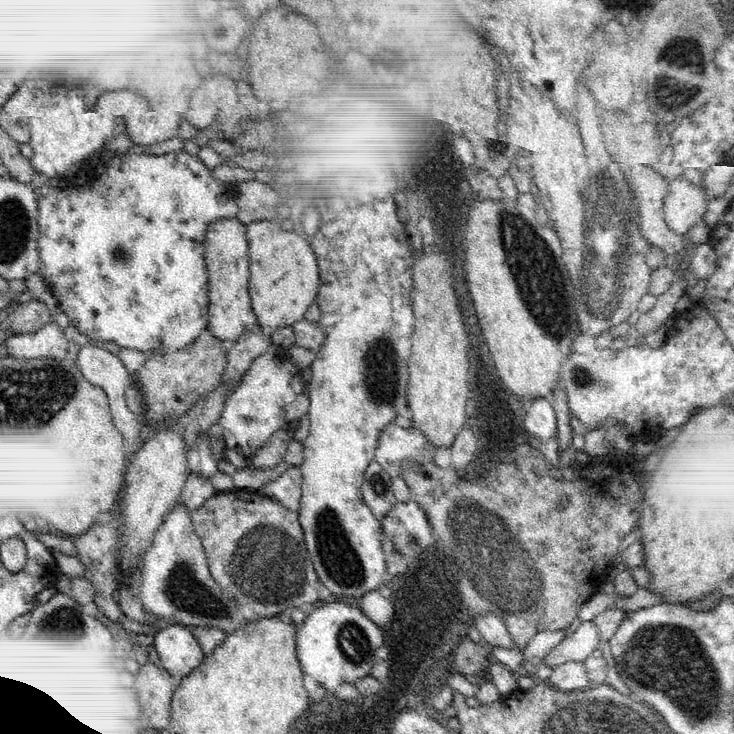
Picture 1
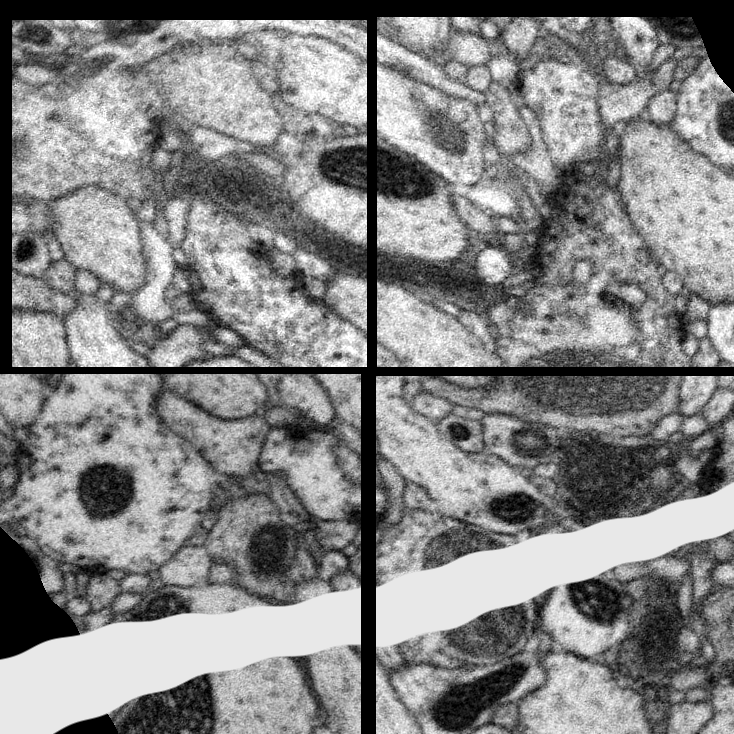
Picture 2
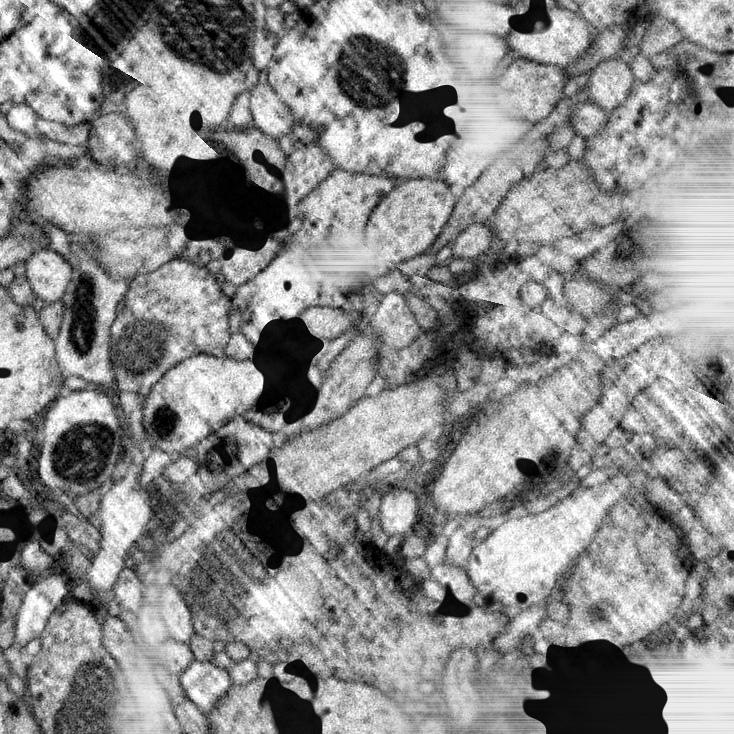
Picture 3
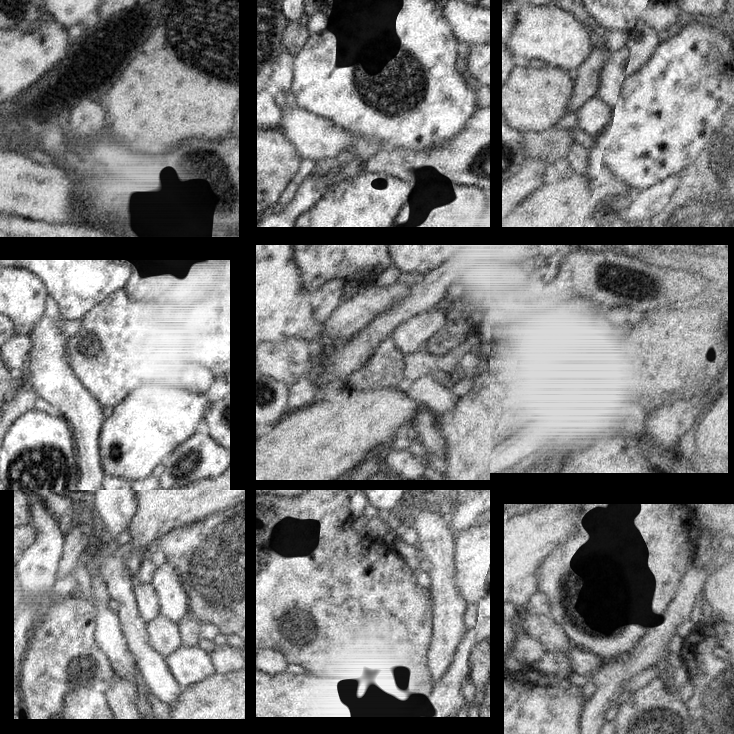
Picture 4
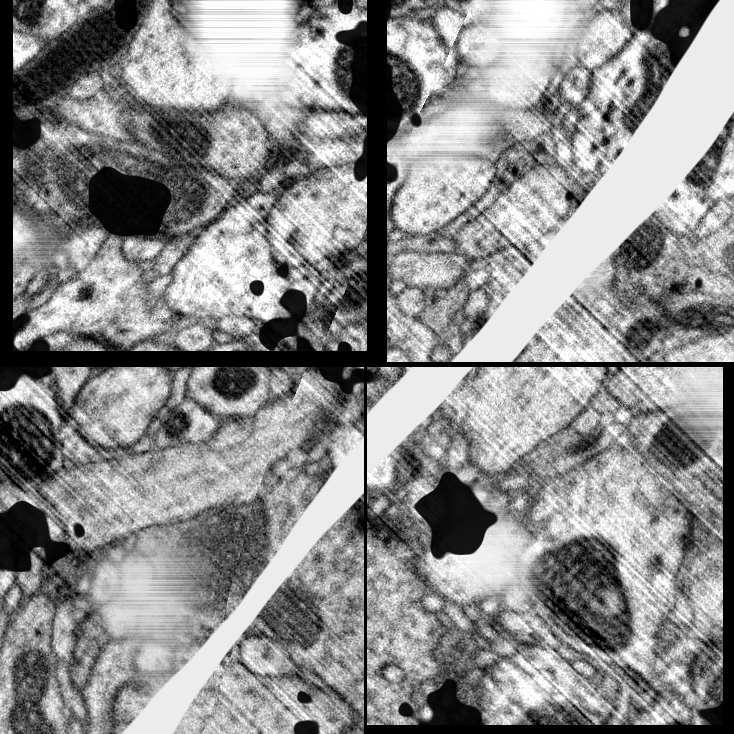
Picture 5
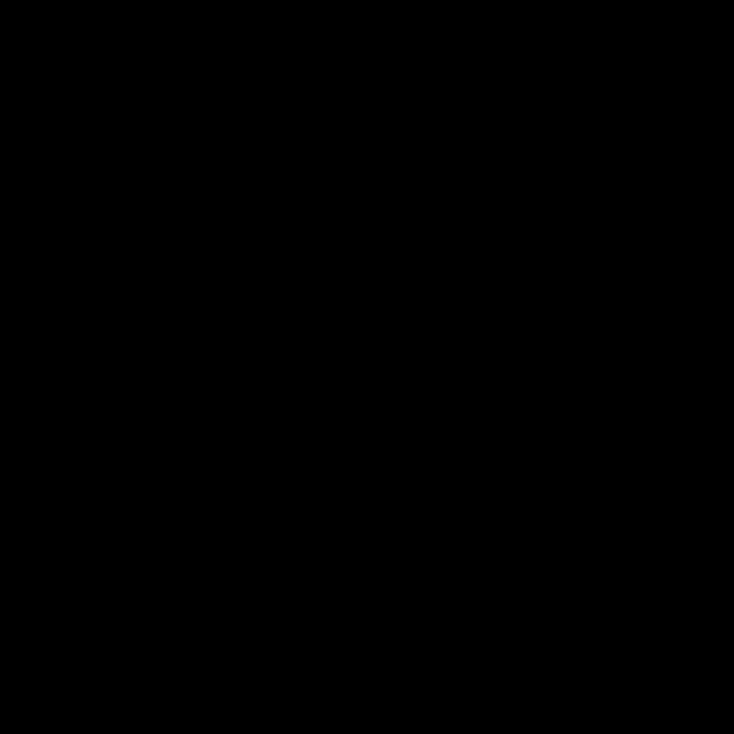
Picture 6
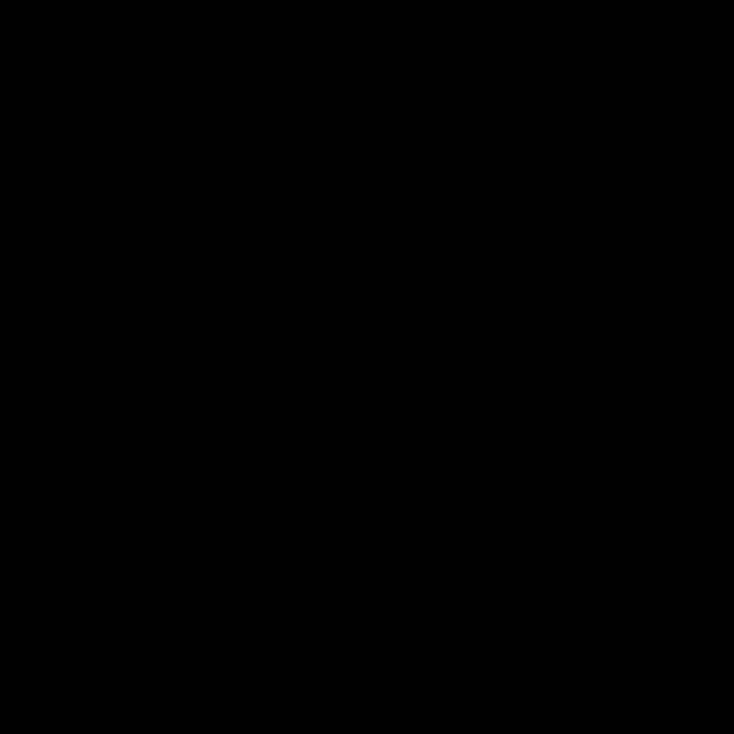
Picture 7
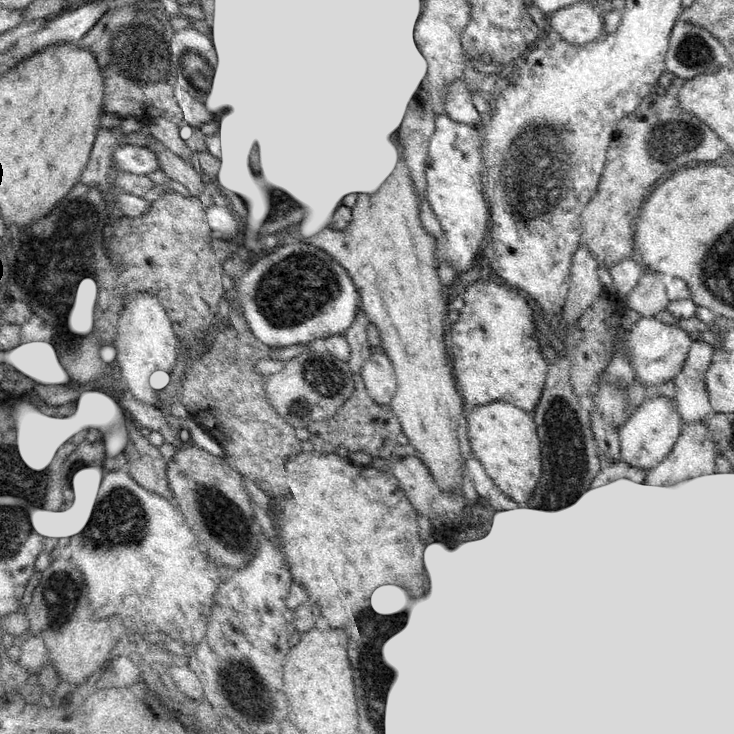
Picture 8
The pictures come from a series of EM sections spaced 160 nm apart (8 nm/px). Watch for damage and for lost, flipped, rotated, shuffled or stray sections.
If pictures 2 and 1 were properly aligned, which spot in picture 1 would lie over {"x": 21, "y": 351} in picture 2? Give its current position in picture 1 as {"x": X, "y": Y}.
{"x": 144, "y": 87}

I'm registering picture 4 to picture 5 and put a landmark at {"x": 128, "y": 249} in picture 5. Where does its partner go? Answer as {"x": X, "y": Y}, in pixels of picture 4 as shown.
{"x": 124, "y": 301}

